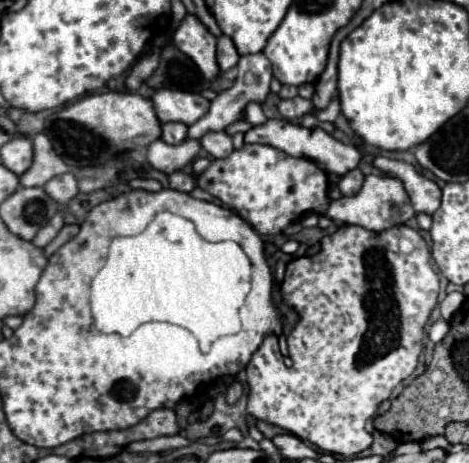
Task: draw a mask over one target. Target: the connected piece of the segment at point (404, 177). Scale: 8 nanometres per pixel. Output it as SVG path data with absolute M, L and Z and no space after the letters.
M374 156L372 164L386 176L398 178L404 184L406 194L416 214L432 216L440 208L440 198L442 198L440 186L434 180L422 176L412 164L402 162L402 160L392 160L386 156Z

